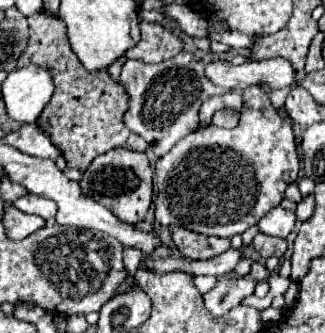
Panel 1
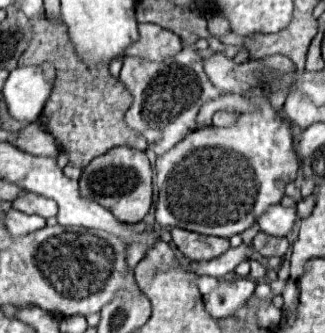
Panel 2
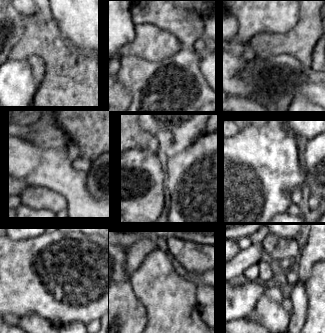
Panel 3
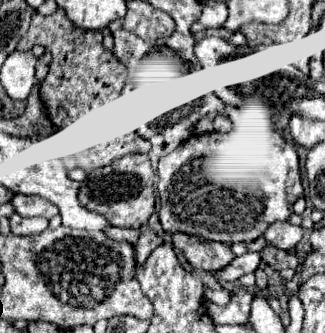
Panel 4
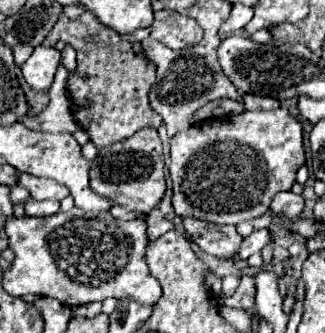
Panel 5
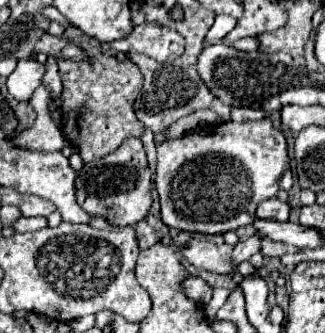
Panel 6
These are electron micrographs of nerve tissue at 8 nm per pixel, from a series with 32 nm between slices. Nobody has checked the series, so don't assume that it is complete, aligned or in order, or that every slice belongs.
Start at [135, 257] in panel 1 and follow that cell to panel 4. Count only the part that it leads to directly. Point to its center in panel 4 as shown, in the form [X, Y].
[144, 247]

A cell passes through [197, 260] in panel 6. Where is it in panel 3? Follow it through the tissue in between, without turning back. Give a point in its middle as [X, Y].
[196, 257]

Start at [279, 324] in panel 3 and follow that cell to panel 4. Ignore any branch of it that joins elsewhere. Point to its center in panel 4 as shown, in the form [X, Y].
[265, 321]

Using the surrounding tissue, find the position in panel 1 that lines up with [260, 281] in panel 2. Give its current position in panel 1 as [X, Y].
[260, 281]

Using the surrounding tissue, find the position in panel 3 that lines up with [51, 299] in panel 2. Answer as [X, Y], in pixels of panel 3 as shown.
[50, 306]

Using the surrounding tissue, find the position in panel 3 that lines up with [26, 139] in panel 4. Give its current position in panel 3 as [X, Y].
[39, 143]

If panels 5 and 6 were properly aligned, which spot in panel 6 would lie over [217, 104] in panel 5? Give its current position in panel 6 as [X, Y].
[201, 115]

